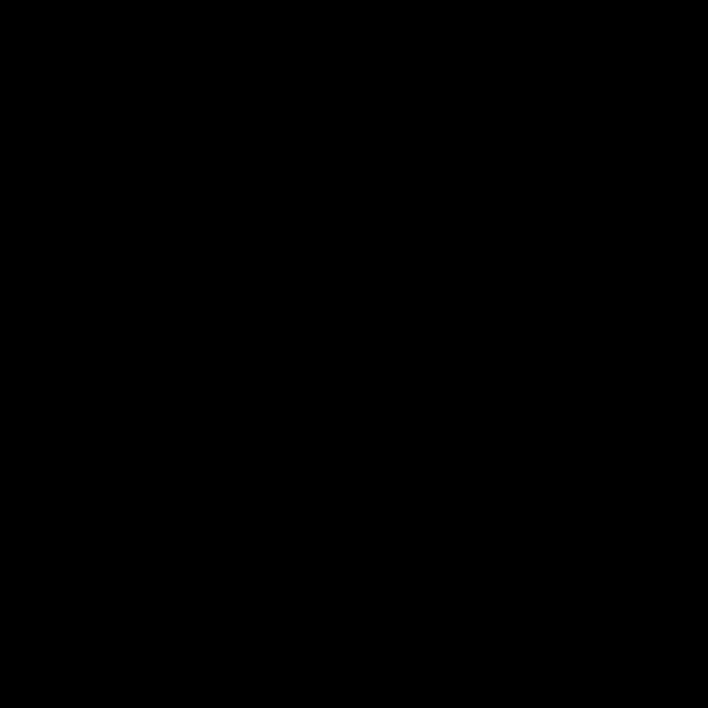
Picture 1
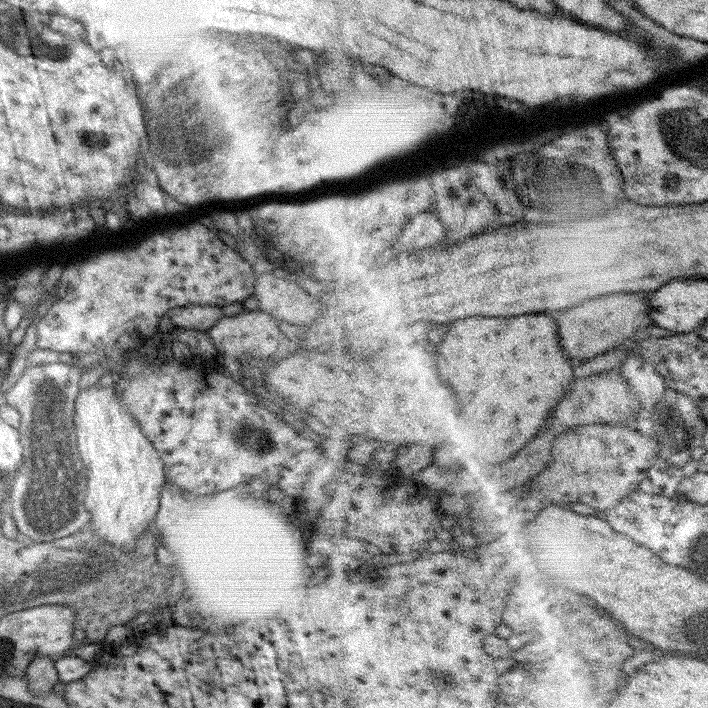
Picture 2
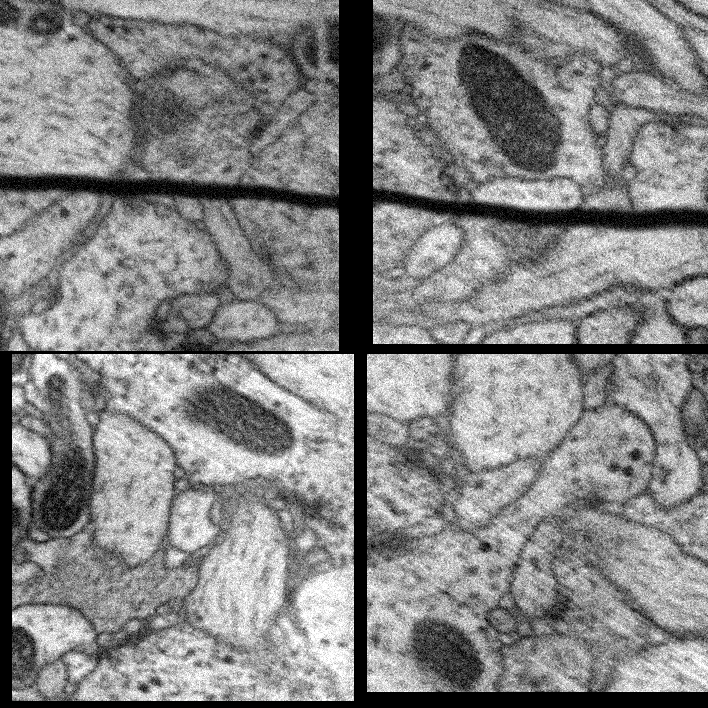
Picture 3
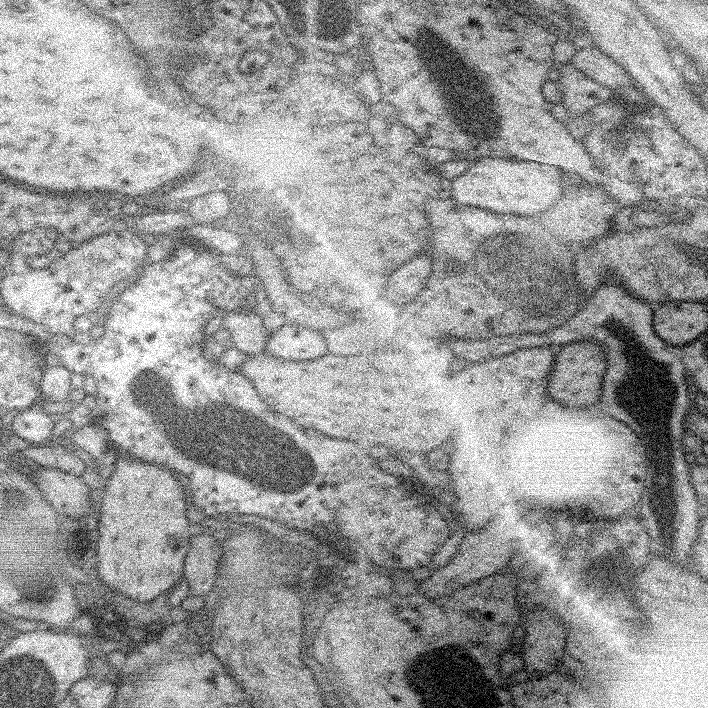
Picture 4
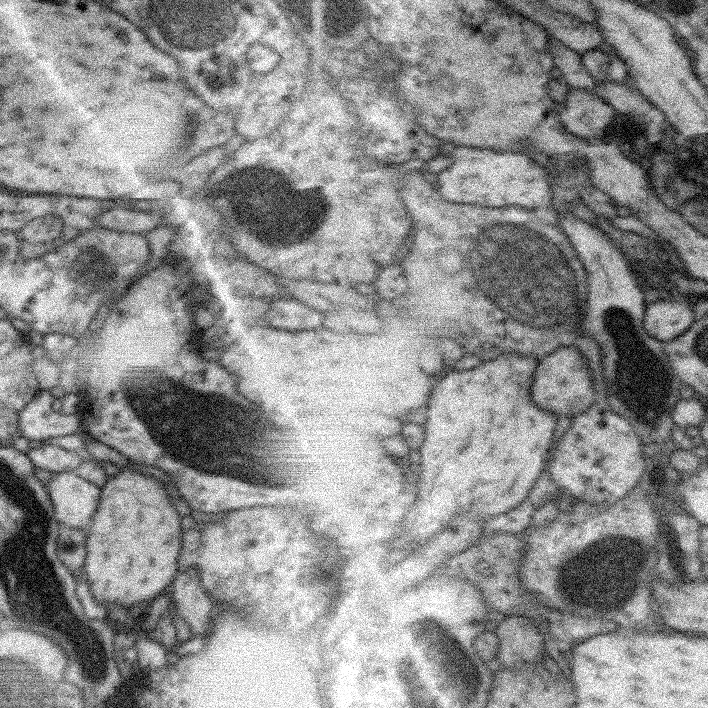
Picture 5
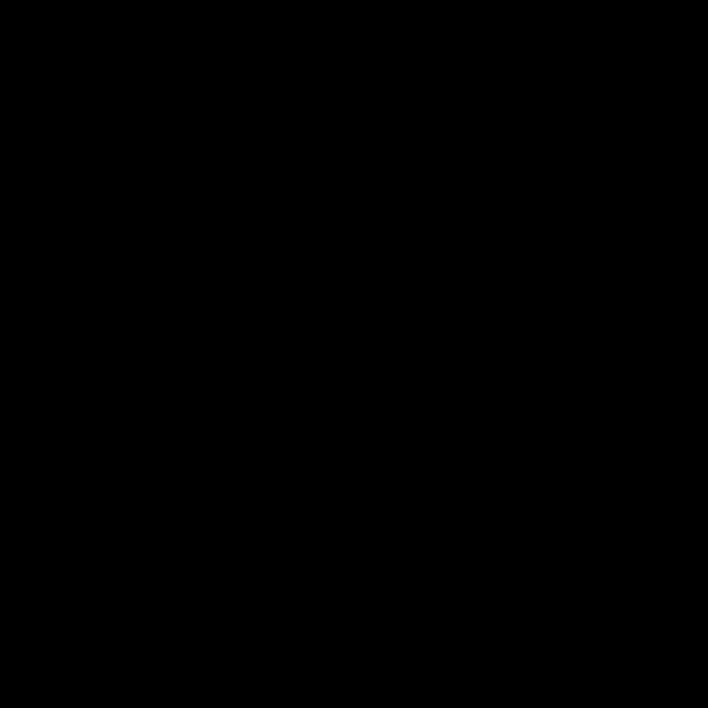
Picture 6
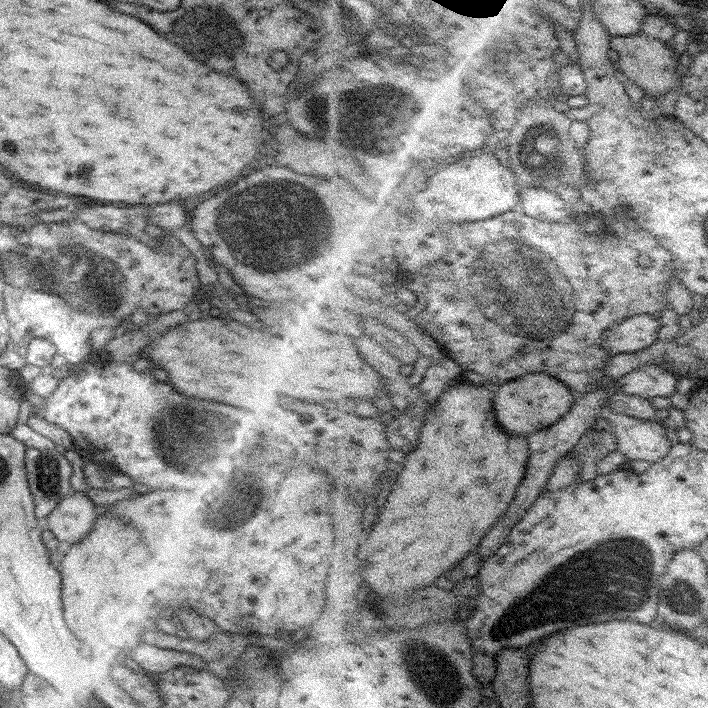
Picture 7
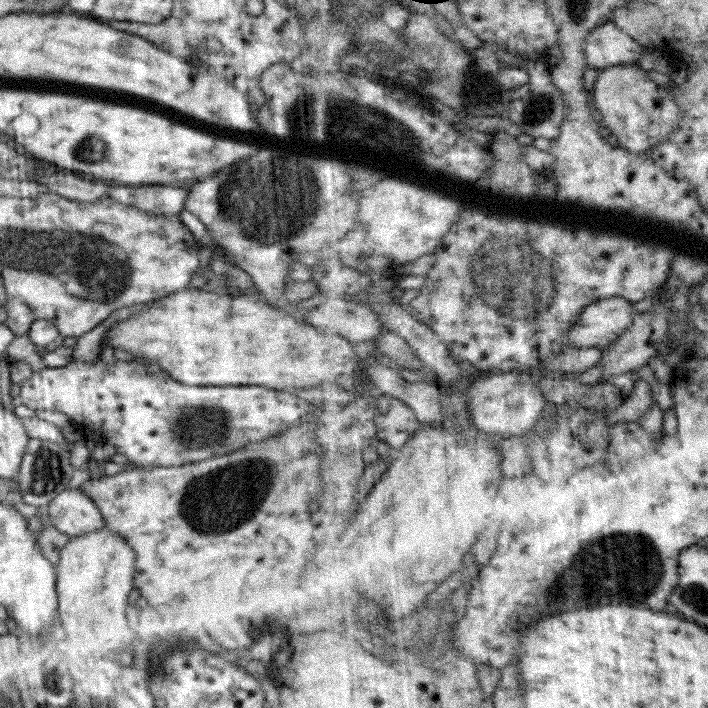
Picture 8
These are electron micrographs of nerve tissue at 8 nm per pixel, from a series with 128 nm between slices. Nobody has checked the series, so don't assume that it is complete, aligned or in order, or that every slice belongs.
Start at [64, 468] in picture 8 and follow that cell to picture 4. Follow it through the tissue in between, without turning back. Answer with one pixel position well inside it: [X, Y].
[59, 458]

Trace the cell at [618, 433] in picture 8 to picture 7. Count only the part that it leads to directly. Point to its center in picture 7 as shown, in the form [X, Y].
[637, 440]

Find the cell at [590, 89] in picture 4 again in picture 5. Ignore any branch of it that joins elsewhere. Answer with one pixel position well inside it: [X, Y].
[571, 63]

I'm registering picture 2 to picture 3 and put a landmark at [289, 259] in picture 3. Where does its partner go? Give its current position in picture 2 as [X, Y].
[304, 265]

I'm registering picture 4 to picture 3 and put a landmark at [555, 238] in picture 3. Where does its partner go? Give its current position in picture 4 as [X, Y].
[546, 265]

